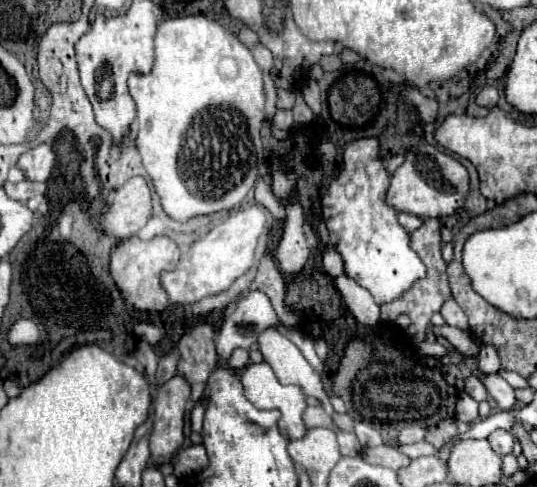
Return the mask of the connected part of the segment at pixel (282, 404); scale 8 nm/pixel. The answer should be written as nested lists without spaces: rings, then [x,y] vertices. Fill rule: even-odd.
[[[258,363],[258,365],[248,365],[242,375],[240,381],[244,385],[244,395],[258,407],[258,409],[278,409],[280,411],[280,421],[278,427],[284,433],[286,439],[300,439],[306,433],[306,427],[302,423],[302,413],[306,409],[306,395],[302,393],[300,387],[296,385],[280,385],[272,367],[268,363]]]

